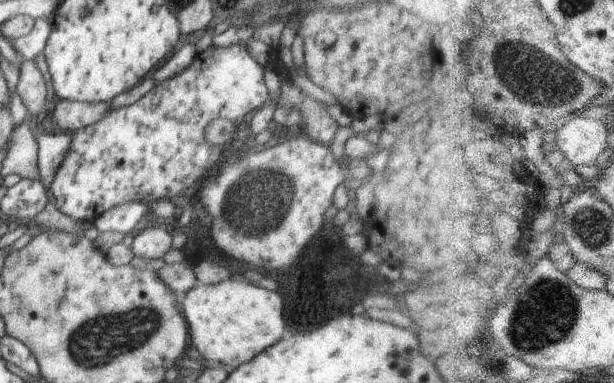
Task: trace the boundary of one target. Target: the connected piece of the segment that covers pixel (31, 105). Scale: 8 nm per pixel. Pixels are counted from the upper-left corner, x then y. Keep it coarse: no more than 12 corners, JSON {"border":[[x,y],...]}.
{"border":[[34,59],[23,61],[16,85],[33,118],[44,110],[47,86]]}

